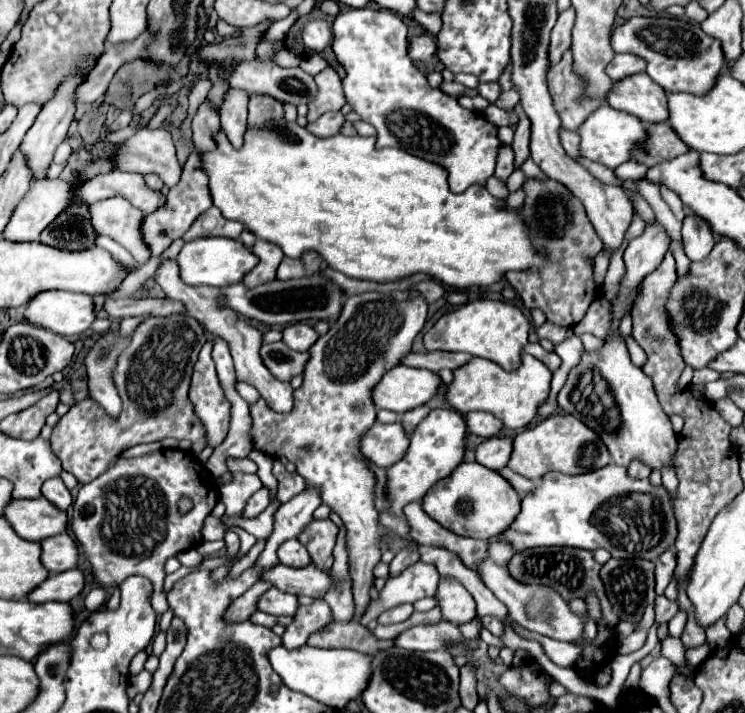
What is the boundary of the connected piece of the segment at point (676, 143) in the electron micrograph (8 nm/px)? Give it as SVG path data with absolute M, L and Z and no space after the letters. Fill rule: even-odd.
M664 121L664 123L648 125L648 143L644 143L644 147L636 147L636 151L632 153L632 159L648 167L654 167L656 163L674 159L688 151L690 147Z

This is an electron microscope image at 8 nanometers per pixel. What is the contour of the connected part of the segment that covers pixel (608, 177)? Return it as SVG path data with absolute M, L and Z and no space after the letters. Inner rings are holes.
M576 159L578 163L582 163L596 179L600 179L600 181L606 181L606 185L616 185L616 187L620 187L620 189L624 189L622 187L622 179L618 179L616 175L614 175L614 171L612 169L608 169L608 167L604 167L604 165L600 165L600 163L594 163L594 161L588 161L588 159Z

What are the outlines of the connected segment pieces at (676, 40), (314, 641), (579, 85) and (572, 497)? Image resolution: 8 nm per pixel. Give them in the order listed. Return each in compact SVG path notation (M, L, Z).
M632 17L614 29L612 49L616 53L642 57L648 63L648 75L668 93L686 91L692 95L706 95L728 67L718 39L706 35L698 25L668 17Z
M330 621L322 631L316 631L308 637L310 647L324 647L324 649L334 649L334 647L346 647L346 649L356 649L360 653L378 653L382 649L392 647L392 641L378 641L366 627L362 627L358 621L352 623L336 623Z
M566 51L562 61L550 67L548 87L562 119L562 127L568 131L576 131L586 117L600 107L594 99L578 101L584 95L584 81L572 71L572 51Z
M608 465L584 475L564 475L564 473L548 473L538 483L532 495L522 497L522 511L504 531L504 535L498 535L496 539L508 539L512 541L516 551L528 549L528 547L578 547L578 549L606 549L612 557L618 559L648 559L656 561L664 551L674 547L678 535L678 523L672 509L672 497L664 487L654 487L650 479L632 479L628 477L626 467L620 465Z

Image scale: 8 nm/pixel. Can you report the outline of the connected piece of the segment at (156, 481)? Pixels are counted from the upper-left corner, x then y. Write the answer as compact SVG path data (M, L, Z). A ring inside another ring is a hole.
M160 449L132 459L118 459L100 477L82 485L74 503L72 531L76 541L82 545L86 557L90 559L94 575L100 585L112 587L130 575L144 575L154 585L152 607L158 615L162 615L168 609L166 593L162 591L164 563L168 557L174 557L176 553L190 549L190 545L196 547L202 541L204 519L212 513L216 501L218 501L218 489L212 477L208 475L208 469L198 461L194 453L182 449ZM182 497L192 501L192 509L188 513L178 513L178 501Z

